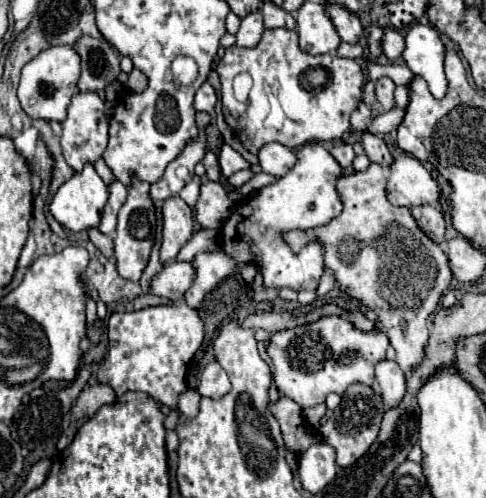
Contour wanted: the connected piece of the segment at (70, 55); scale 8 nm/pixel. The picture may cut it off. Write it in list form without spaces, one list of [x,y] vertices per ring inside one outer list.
[[[69,45],[49,47],[23,67],[17,97],[21,101],[23,111],[31,119],[45,119],[45,121],[59,121],[61,123],[67,115],[67,105],[71,101],[71,95],[77,91],[77,81],[79,81],[79,55],[77,55],[77,51]]]

